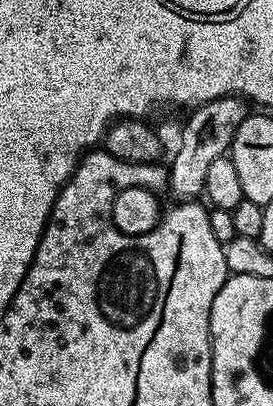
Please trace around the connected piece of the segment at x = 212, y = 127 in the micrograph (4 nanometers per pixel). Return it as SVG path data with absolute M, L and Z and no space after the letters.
M236 96L204 102L190 113L193 115L186 120L181 130L181 143L173 158L173 167L170 165L167 170L167 190L174 194L174 199L193 200L204 191L207 167L214 160L226 157L235 136L235 128L244 120L246 113L246 99Z

